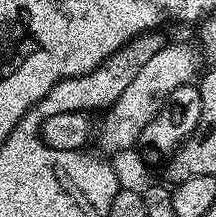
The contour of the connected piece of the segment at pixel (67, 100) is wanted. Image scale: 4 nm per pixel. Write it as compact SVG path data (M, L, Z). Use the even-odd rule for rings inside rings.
M162 34L139 35L128 41L120 51L113 52L97 70L90 71L87 75L80 75L77 79L59 80L57 85L53 85L53 89L49 89L46 97L31 108L30 118L42 121L53 113L69 113L70 111L91 113L94 112L94 107L100 107L100 109L110 107L117 101L117 97L121 97L121 93L125 93L129 81L137 77L137 73L145 66L145 61L149 61L149 57L153 57L153 53L157 53L165 45L165 39L159 35Z

